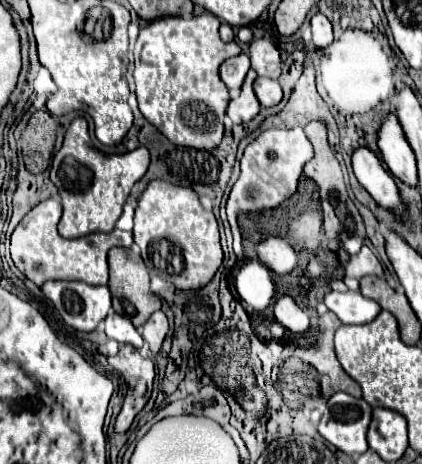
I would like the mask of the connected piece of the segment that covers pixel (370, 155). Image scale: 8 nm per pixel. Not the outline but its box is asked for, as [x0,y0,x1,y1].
[353,146,405,216]

